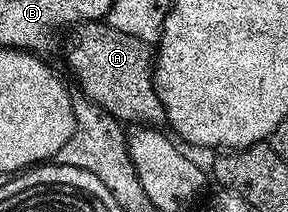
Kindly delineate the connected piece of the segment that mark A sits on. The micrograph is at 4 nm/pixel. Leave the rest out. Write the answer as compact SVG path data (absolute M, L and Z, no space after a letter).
M98 21L77 24L68 36L71 37L67 40L67 64L79 83L78 91L82 95L97 102L97 106L116 116L124 125L159 126L164 123L161 98L157 96L155 86L156 57L153 55L152 45L141 42L141 38L133 38L130 34L121 34L121 30L111 24Z

